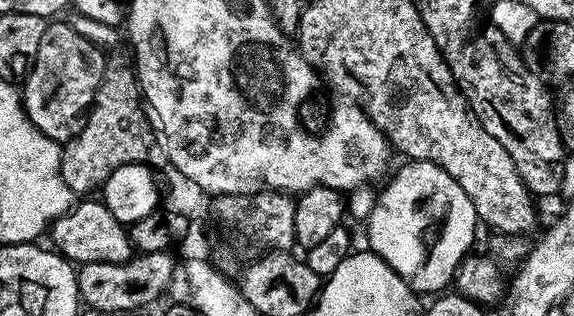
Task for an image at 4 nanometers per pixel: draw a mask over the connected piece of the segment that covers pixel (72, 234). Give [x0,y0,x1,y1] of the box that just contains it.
[48,199,136,266]

